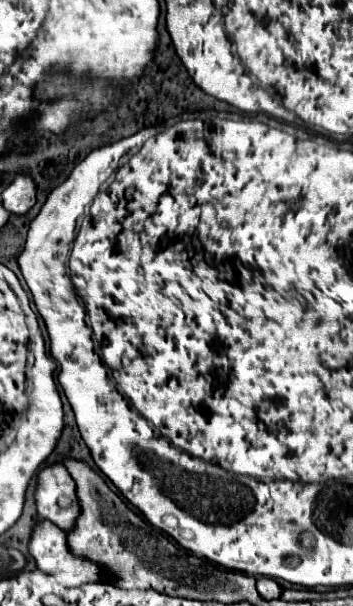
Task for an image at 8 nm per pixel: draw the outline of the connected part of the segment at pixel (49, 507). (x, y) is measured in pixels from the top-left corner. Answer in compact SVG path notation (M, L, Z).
M63 464L47 466L39 474L35 500L39 518L57 524L63 530L71 530L77 524L81 514L77 486Z

